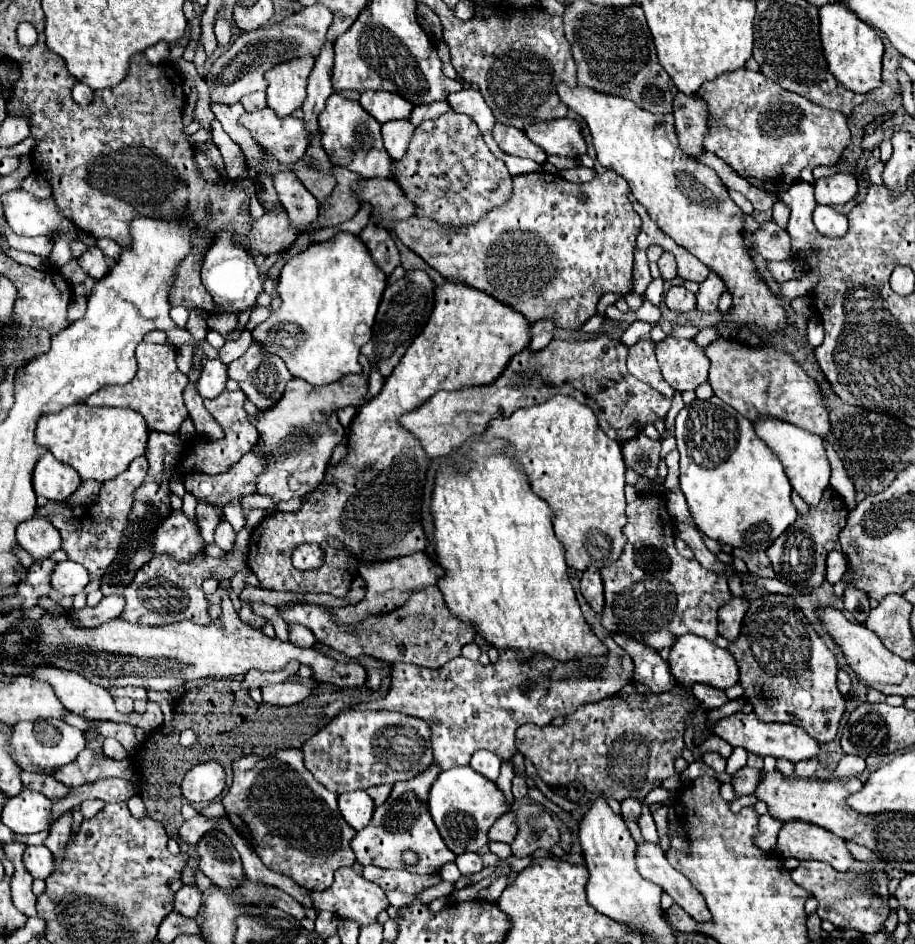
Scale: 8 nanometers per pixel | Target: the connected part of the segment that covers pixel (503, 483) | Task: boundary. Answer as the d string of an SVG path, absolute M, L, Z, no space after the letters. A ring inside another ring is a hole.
M503 439L473 443L473 449L469 451L469 473L459 473L455 465L439 471L431 513L437 541L435 551L439 565L447 571L447 575L439 579L437 587L441 589L449 611L457 619L473 625L477 635L481 635L497 651L515 649L525 661L541 653L561 663L567 663L569 659L607 655L607 647L595 637L581 615L581 607L567 575L565 549L553 533L551 509L543 503L543 499L535 497L509 451L511 445Z

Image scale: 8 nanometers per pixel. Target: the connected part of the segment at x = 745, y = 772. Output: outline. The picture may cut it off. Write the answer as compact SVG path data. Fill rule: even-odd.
M743 767L739 769L733 779L731 779L731 785L735 789L735 795L741 797L741 795L751 795L759 783L759 769L753 769L753 767Z

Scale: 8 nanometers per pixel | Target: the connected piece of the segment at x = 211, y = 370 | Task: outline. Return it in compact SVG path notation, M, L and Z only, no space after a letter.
M207 359L203 363L203 373L201 379L197 381L197 389L199 395L203 399L213 399L215 395L219 395L225 389L225 381L227 381L227 369L219 359Z

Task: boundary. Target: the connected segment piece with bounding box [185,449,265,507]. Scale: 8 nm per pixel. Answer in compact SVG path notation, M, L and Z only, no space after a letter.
M259 449L249 451L243 459L221 475L191 473L185 477L185 489L197 499L207 499L219 507L225 507L233 499L243 499L245 495L257 493L255 479L263 473L263 455Z

